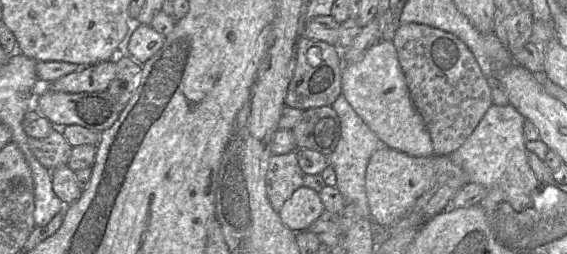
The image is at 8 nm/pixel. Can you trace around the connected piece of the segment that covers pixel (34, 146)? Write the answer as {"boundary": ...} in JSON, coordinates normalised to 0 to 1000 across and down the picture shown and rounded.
{"boundary":[[[101,500],[76,547],[49,539],[49,567],[63,626],[88,673],[118,650],[127,591],[109,512]]]}

